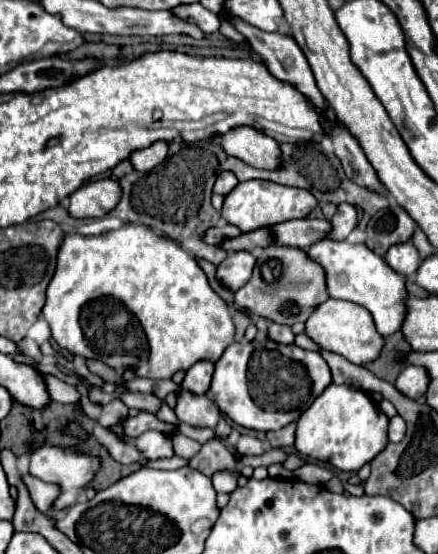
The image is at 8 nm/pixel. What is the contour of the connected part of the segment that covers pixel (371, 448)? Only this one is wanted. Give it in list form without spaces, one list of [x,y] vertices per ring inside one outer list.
[[[331,384],[297,420],[295,448],[309,458],[329,462],[331,466],[351,472],[371,462],[389,442],[387,416],[377,408],[371,396],[353,386]]]

